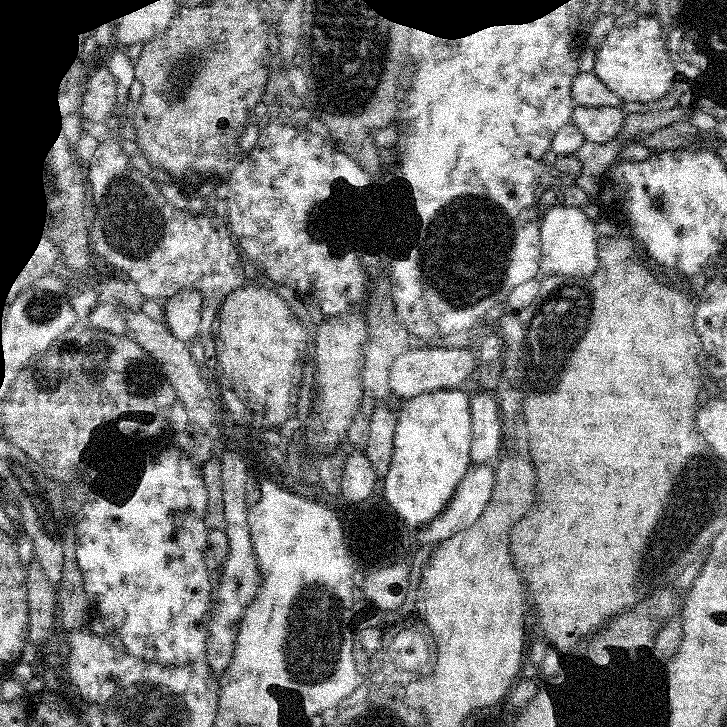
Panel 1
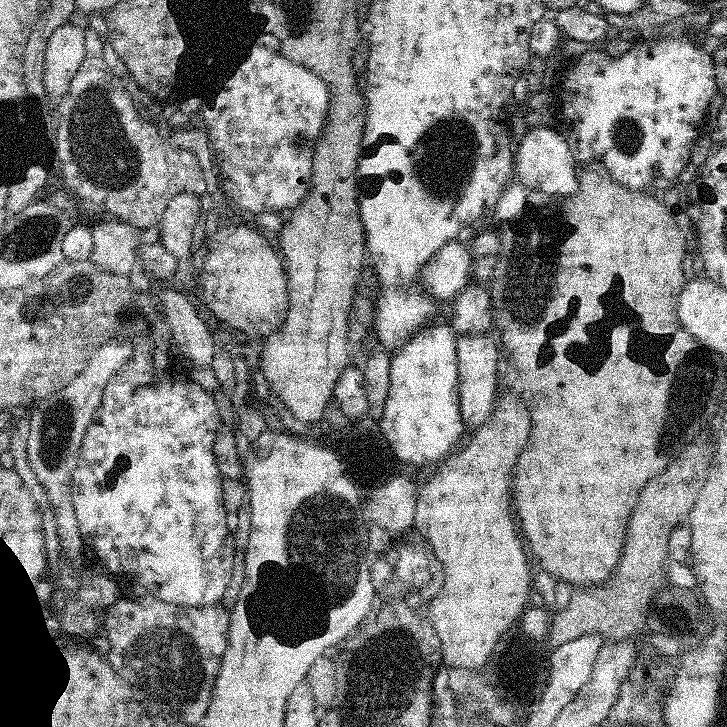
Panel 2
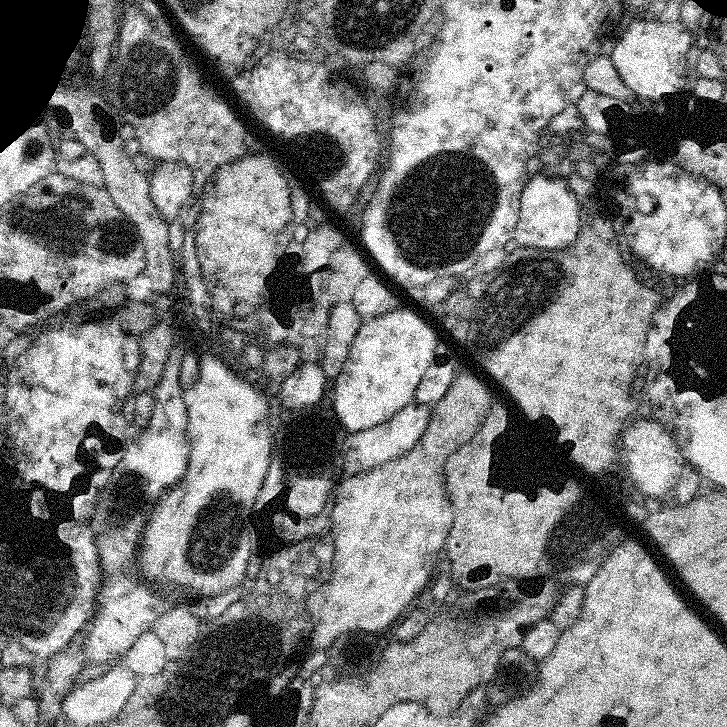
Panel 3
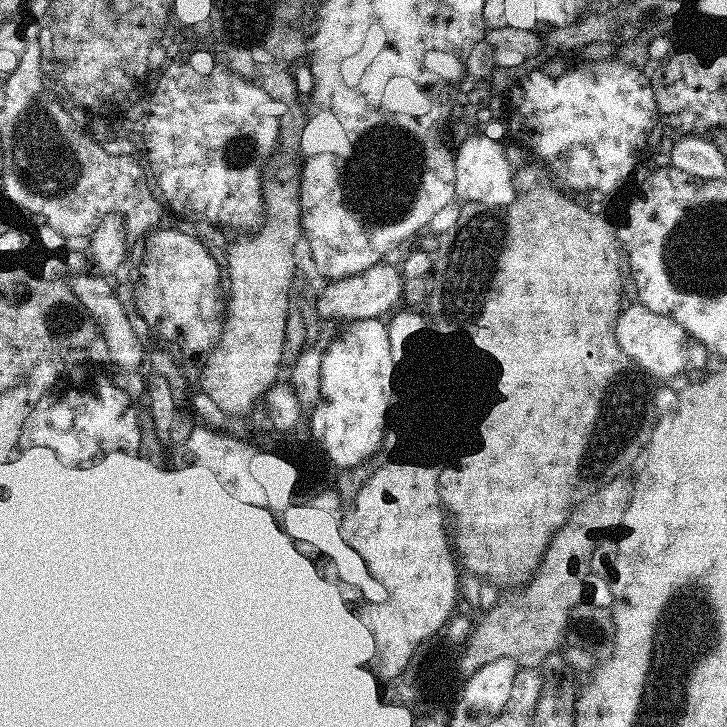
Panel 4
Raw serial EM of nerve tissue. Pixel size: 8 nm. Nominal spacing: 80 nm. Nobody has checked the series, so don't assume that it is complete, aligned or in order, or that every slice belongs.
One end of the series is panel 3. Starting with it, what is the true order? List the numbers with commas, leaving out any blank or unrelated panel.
3, 1, 4, 2

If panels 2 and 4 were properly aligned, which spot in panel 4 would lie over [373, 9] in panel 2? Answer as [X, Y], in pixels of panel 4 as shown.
[317, 18]

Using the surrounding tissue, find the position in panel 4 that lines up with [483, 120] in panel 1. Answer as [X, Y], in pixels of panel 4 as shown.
[391, 48]

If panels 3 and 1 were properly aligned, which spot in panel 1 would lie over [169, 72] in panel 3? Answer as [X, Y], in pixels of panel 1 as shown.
[148, 216]

